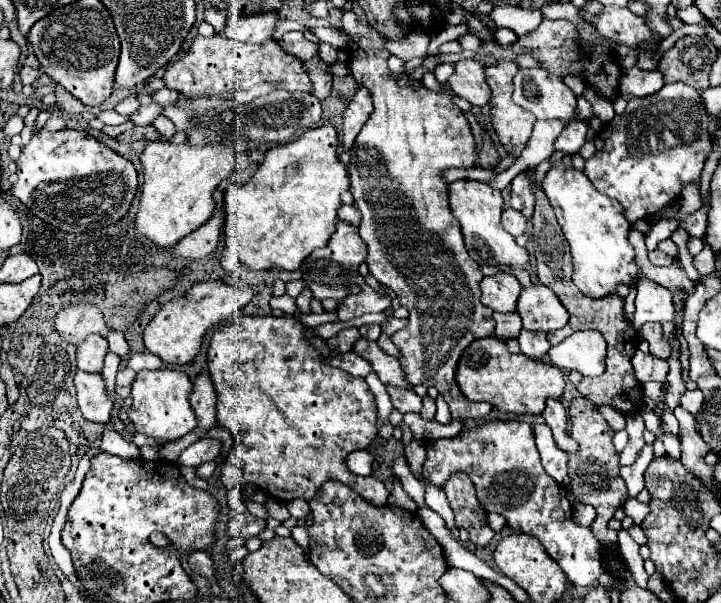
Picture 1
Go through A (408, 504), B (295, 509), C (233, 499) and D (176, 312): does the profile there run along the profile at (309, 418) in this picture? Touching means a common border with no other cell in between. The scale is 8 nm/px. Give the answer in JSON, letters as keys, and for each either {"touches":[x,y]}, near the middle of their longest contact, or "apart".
{"A":{"touches":[387,495]},"B":{"touches":[298,498]},"C":{"touches":[235,488]},"D":{"touches":[227,320]}}

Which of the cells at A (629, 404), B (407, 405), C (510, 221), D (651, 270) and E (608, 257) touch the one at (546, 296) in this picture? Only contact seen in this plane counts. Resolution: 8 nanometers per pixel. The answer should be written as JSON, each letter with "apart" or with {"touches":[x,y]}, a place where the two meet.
{"A":{"touches":[561,304]},"B":"apart","C":"apart","D":"apart","E":"apart"}

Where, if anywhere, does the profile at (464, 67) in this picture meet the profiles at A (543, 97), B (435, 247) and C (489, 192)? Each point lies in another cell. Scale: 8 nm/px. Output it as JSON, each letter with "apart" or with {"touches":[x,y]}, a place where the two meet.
{"A":"apart","B":{"touches":[451,88]},"C":"apart"}

